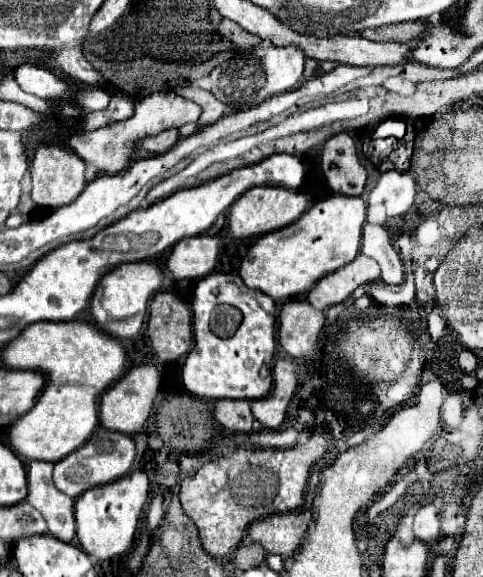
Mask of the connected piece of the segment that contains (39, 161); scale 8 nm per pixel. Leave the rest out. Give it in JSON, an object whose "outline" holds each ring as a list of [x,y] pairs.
{"outline":[[[39,146],[33,160],[31,160],[31,198],[37,206],[49,206],[59,208],[65,204],[71,204],[85,188],[85,162],[75,156],[73,152],[55,148],[55,146]]]}

